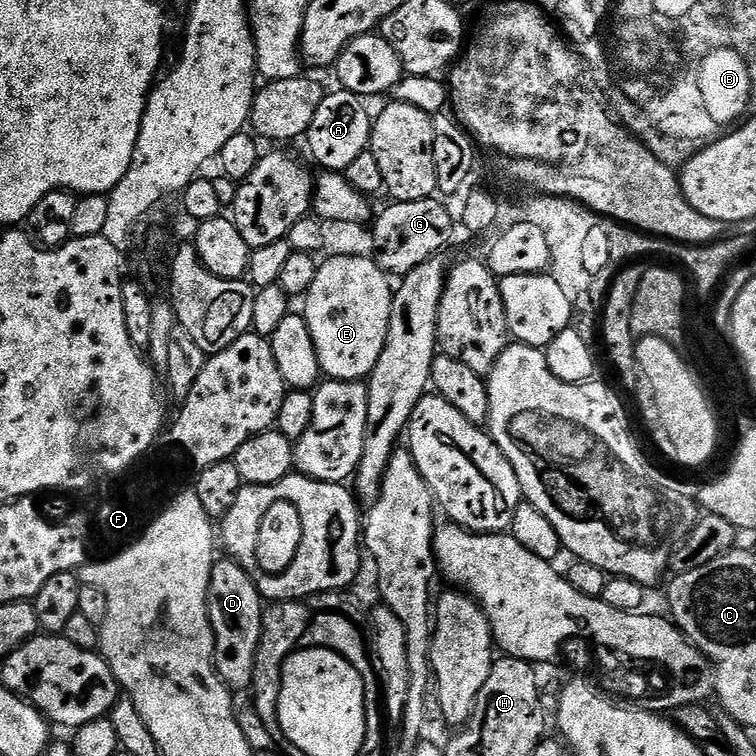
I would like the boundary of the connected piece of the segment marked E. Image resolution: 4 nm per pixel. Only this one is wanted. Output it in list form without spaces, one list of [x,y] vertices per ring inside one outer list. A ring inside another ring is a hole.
[[[328,256],[325,261],[317,267],[314,282],[303,297],[302,315],[308,323],[321,373],[329,380],[363,381],[371,375],[387,341],[394,284],[372,256]]]

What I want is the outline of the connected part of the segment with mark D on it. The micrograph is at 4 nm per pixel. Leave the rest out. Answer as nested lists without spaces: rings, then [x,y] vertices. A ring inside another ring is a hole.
[[[231,558],[217,559],[212,566],[208,587],[208,621],[216,643],[214,663],[220,680],[233,693],[251,689],[255,656],[263,628],[265,605],[260,591],[240,565]]]

